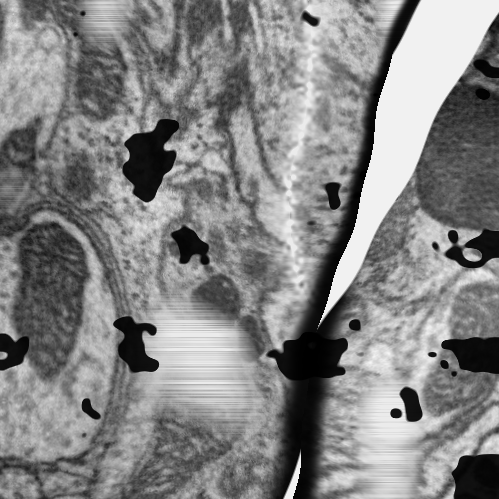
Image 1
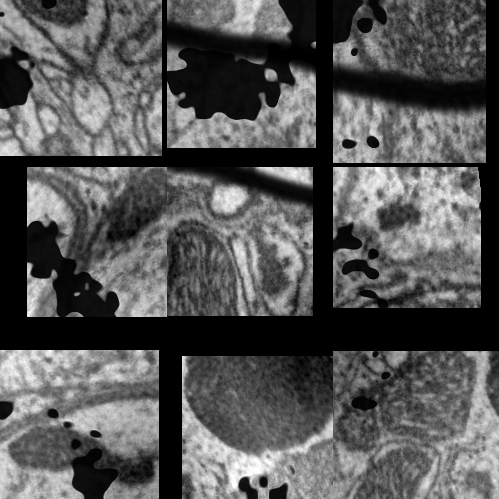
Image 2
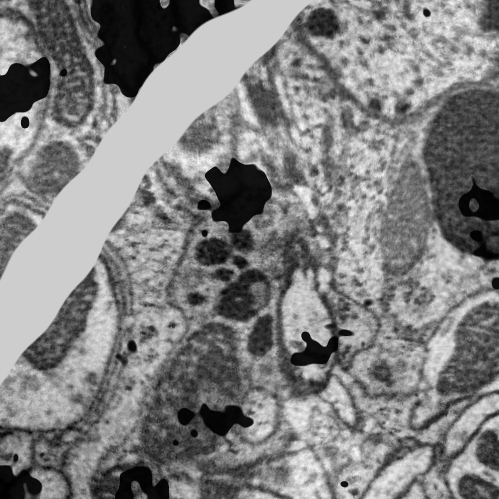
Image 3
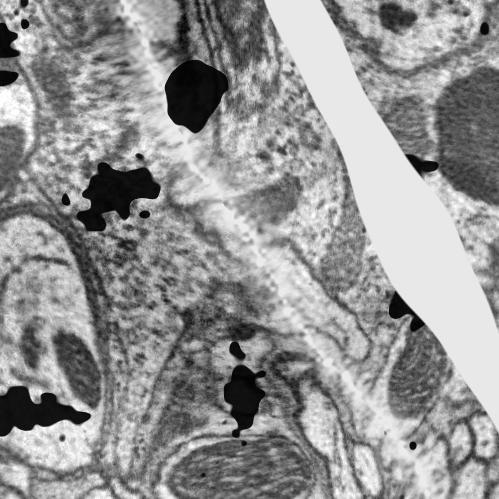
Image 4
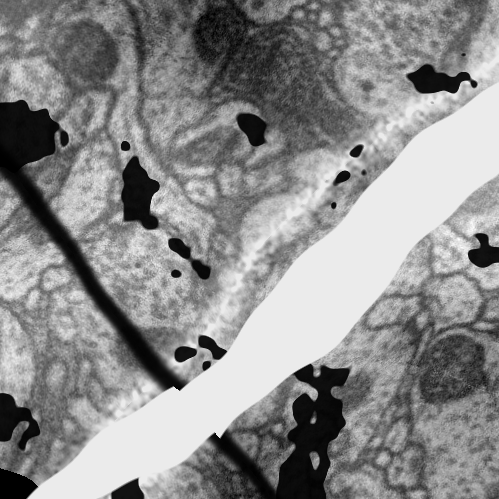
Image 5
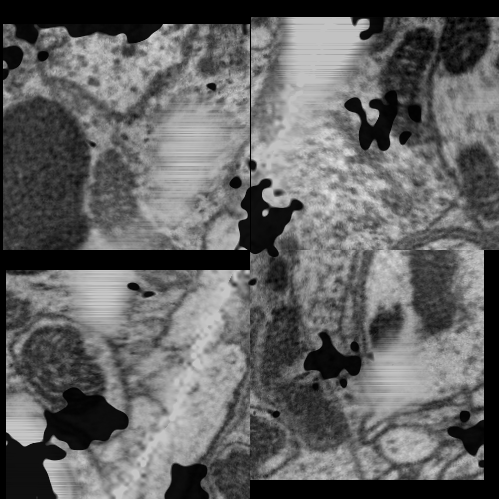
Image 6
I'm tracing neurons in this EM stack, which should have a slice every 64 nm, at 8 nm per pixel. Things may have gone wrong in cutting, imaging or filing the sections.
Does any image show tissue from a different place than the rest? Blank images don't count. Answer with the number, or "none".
5

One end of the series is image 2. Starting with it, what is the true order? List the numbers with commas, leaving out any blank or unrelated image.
2, 4, 6, 1, 3

